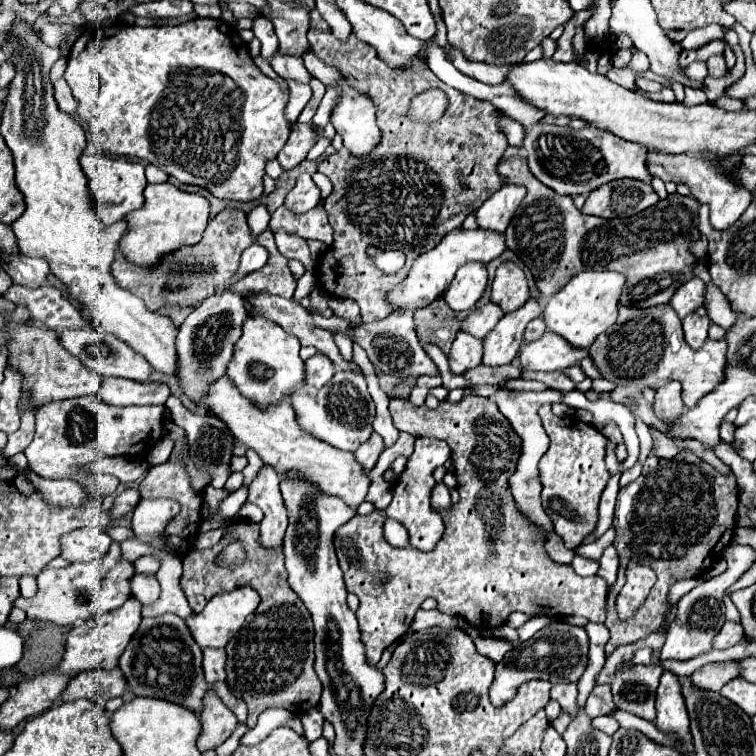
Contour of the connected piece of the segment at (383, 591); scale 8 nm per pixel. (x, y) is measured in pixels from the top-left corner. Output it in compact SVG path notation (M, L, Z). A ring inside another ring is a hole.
M470 395L462 397L462 401L454 405L442 401L436 409L428 409L426 405L414 407L406 399L392 397L390 413L396 429L400 431L406 431L414 437L424 435L448 441L452 449L454 473L458 479L460 503L454 504L450 515L442 515L446 531L430 553L414 553L414 547L392 547L384 539L384 521L387 518L384 510L374 509L366 517L356 515L352 517L352 521L348 521L336 531L334 545L338 561L344 571L346 589L350 589L360 599L356 617L360 623L362 643L366 645L366 657L372 665L380 661L384 649L388 649L396 639L400 639L408 631L416 609L426 597L434 597L442 613L446 615L458 613L480 629L502 625L512 611L522 611L528 617L580 615L586 617L588 621L604 623L608 583L600 575L580 577L574 573L570 565L560 565L552 561L544 549L544 537L540 537L536 525L532 525L524 517L524 513L516 511L508 477L516 471L516 461L520 457L520 437L514 433L512 425L508 425L508 419L500 415L500 409L492 399Z

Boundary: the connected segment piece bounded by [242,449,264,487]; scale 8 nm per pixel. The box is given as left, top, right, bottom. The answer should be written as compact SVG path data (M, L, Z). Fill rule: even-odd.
M252 449L247 450L246 457L248 460L248 464L242 471L244 475L243 485L244 486L248 485L249 487L250 483L254 480L256 475L258 474L258 471L261 469L264 463L261 460L261 458L258 456L258 454Z

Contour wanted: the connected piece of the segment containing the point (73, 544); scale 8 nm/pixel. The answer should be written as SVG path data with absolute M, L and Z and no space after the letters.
M84 527L84 529L74 529L72 533L66 533L60 537L62 553L66 561L92 561L92 559L102 559L108 553L112 539L104 533L104 529L94 529L94 527Z

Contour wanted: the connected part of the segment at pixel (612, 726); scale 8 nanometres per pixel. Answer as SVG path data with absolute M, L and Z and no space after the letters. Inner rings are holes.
M610 715L594 717L594 719L592 719L592 725L594 725L596 729L604 731L606 735L614 735L614 733L616 733L616 729L618 729L618 723L616 723L616 719L614 719L614 717L610 717Z

